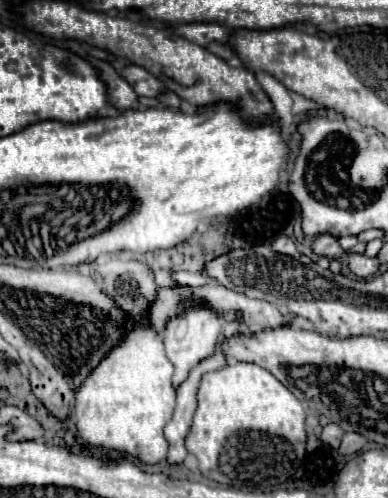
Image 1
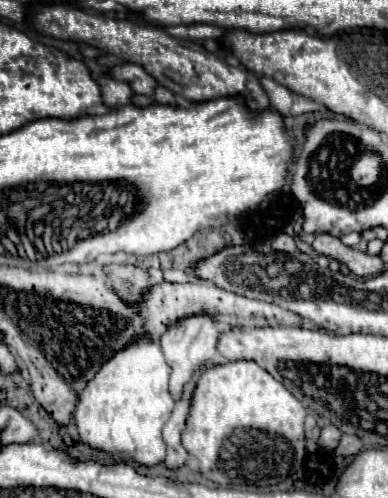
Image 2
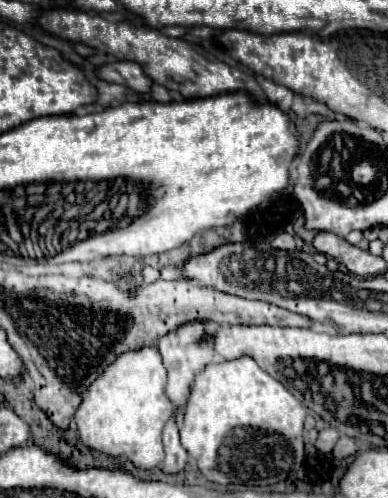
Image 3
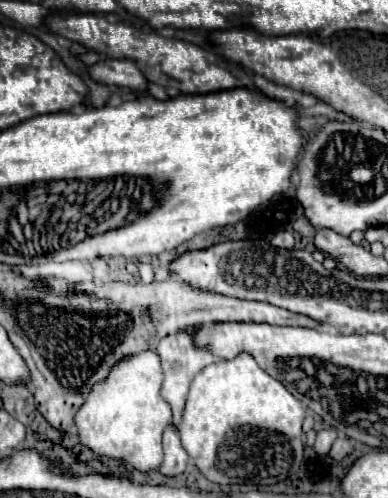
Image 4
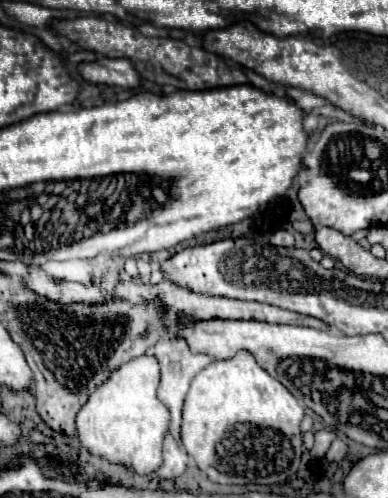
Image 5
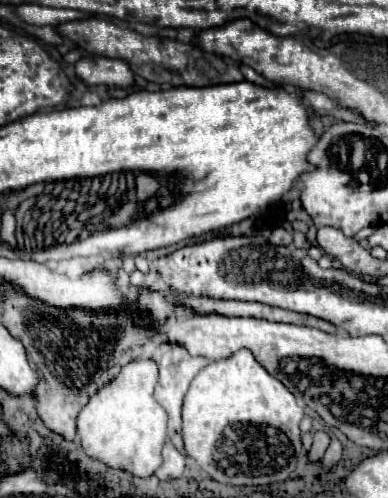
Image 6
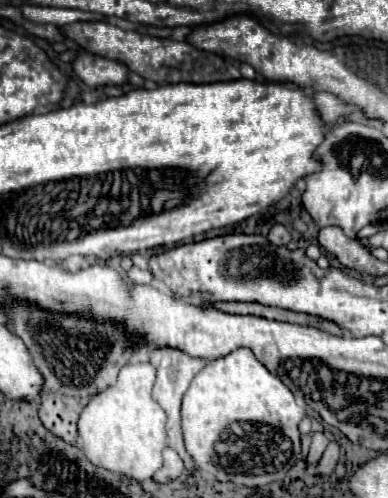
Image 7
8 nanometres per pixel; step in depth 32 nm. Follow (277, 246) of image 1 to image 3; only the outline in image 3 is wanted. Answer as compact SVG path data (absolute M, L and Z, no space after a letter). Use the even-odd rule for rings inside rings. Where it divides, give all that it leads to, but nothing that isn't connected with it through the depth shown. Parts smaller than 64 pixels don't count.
M280 232L280 236L276 236L272 240L272 246L274 248L280 248L280 250L288 250L288 252L294 252L296 246L294 246L294 236L288 234L288 232Z

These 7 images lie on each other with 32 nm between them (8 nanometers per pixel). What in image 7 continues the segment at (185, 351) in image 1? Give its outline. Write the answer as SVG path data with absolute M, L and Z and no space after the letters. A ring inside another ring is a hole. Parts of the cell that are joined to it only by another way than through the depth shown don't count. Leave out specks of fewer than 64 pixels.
M156 348L150 354L150 362L156 366L156 382L154 382L154 390L152 390L152 398L164 408L168 420L166 420L166 434L168 434L168 446L172 450L178 452L178 456L184 460L184 468L188 474L194 474L196 464L192 460L192 456L188 456L184 442L182 442L182 430L180 430L180 402L184 392L188 390L192 378L196 376L196 372L200 372L206 366L206 360L202 358L190 358L188 354L180 352L180 350L170 350L170 348Z

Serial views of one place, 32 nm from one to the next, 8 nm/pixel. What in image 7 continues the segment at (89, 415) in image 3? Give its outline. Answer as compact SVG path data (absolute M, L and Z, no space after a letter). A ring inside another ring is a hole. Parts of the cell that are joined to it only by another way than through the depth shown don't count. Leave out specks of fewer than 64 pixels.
M146 364L124 366L114 386L96 394L82 410L78 420L78 438L84 454L92 464L108 468L120 476L144 482L162 466L162 450L166 448L166 412L152 400L156 368Z

